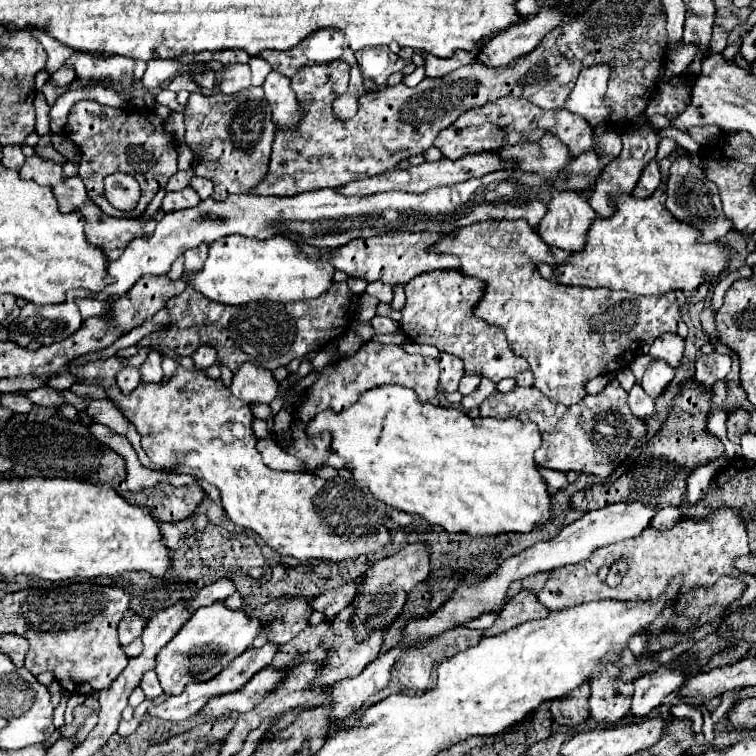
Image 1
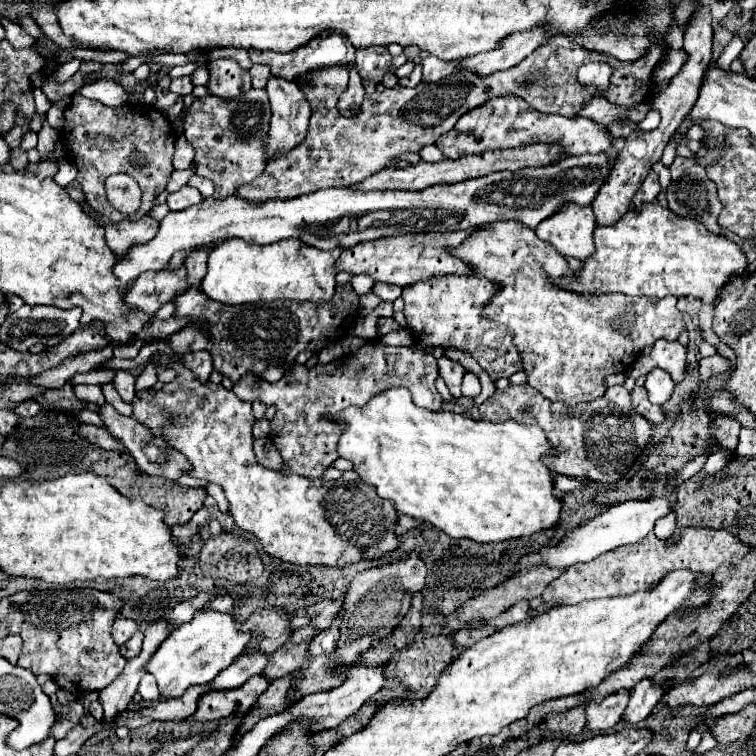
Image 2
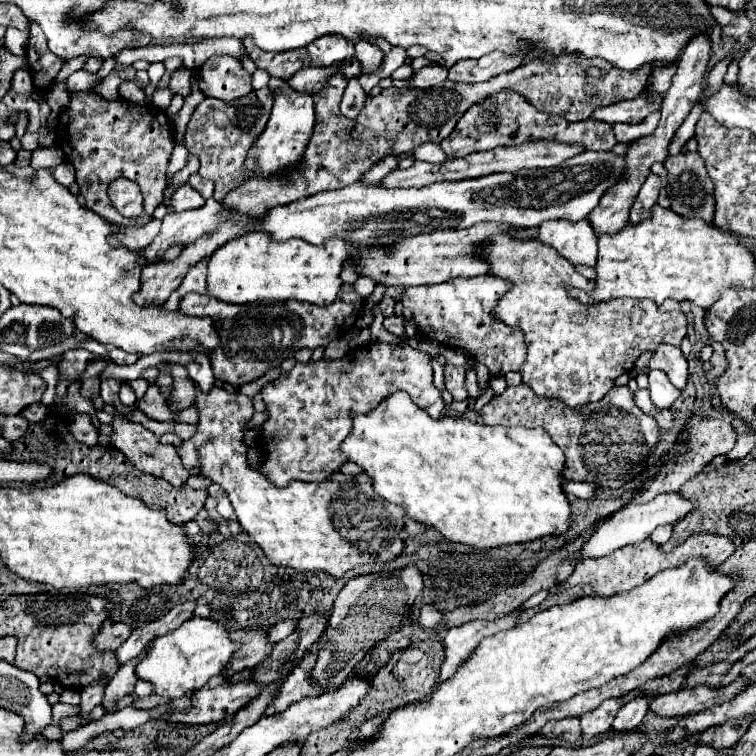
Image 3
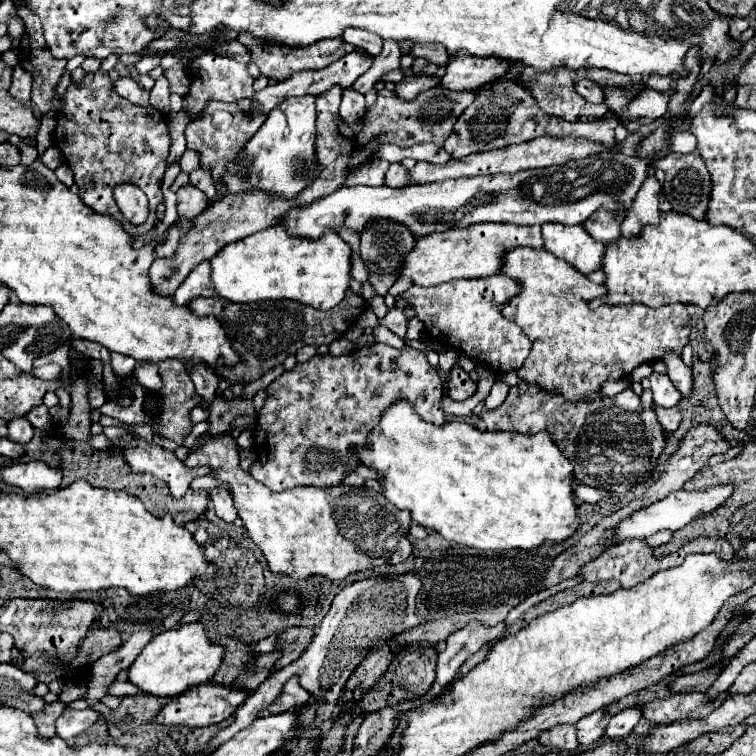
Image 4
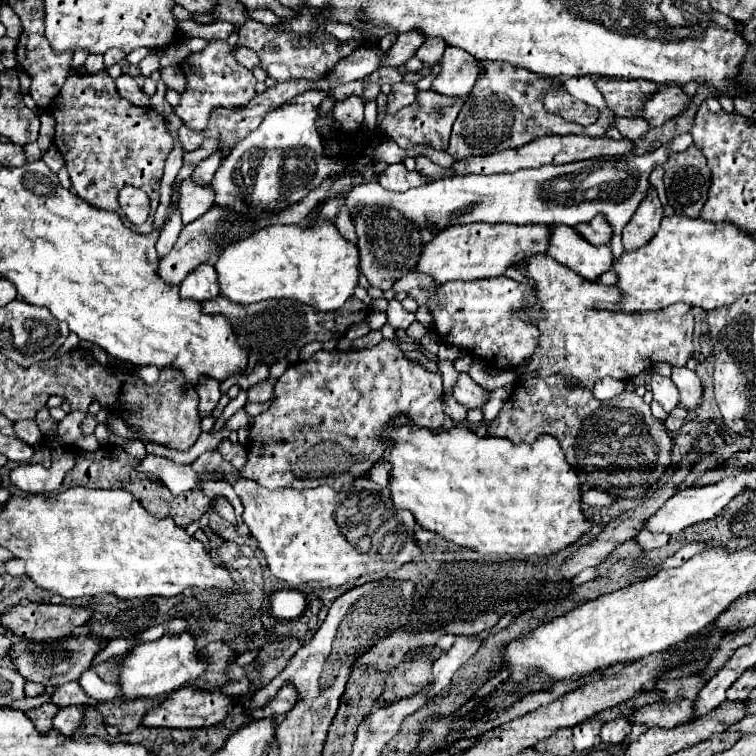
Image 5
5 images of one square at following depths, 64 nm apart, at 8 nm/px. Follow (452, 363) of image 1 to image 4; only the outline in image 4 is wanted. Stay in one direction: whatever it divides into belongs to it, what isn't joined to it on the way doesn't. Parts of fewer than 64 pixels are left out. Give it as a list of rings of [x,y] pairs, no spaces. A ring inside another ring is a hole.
[[[458,366],[452,368],[450,390],[448,390],[448,396],[450,396],[452,400],[468,400],[468,398],[476,392],[476,388],[478,388],[478,386],[470,380],[470,376],[468,376],[462,368],[458,368]]]

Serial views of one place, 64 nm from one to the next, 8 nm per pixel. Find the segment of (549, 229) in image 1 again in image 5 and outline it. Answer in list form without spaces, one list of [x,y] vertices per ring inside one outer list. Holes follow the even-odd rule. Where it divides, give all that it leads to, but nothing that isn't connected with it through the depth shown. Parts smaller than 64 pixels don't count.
[[[568,226],[552,228],[552,240],[546,254],[588,282],[596,282],[612,266],[612,252],[608,246],[592,248],[592,244],[580,240],[576,230]]]

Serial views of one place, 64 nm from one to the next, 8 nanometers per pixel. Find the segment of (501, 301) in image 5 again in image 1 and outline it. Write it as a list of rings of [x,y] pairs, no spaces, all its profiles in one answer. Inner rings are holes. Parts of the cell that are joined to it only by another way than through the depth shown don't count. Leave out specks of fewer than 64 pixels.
[[[456,270],[426,272],[408,282],[408,298],[402,308],[400,330],[416,344],[432,344],[440,352],[456,354],[464,360],[466,374],[480,374],[492,382],[500,382],[502,378],[514,378],[528,370],[528,364],[524,358],[512,354],[508,340],[504,342],[502,328],[490,326],[474,314],[484,290],[486,284],[482,280],[464,276]]]

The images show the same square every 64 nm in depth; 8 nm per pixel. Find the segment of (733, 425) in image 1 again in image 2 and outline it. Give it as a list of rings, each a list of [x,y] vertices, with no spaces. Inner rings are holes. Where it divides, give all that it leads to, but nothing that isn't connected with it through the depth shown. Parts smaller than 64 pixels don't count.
[[[720,416],[714,420],[714,430],[712,438],[722,450],[734,450],[738,444],[738,434],[740,434],[740,422],[732,416]]]

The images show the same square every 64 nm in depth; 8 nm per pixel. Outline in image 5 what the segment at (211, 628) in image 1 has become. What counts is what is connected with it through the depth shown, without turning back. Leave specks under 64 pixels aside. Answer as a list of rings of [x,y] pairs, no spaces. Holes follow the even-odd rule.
[[[188,632],[174,634],[174,636],[162,636],[160,640],[140,644],[132,652],[122,656],[120,664],[122,664],[120,674],[118,674],[118,684],[122,692],[120,700],[168,696],[170,692],[196,680],[196,676],[204,672],[204,660],[200,660],[196,642]]]

